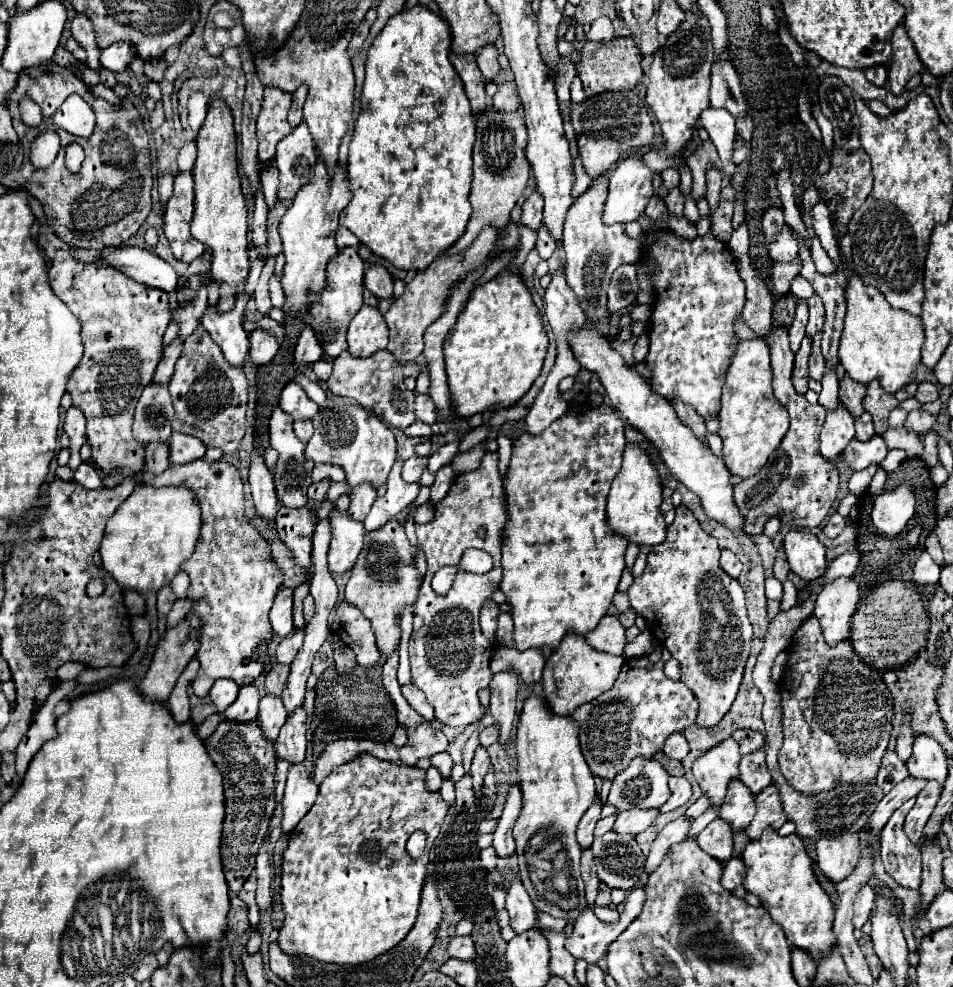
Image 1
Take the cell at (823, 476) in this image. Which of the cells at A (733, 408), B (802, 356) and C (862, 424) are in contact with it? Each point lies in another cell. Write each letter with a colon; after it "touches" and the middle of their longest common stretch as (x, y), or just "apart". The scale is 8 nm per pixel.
A: touches (780, 405)
B: touches (791, 378)
C: apart

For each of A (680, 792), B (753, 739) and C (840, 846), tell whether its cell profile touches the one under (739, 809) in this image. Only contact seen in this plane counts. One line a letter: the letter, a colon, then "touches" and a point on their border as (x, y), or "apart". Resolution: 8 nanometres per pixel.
A: apart
B: apart
C: apart

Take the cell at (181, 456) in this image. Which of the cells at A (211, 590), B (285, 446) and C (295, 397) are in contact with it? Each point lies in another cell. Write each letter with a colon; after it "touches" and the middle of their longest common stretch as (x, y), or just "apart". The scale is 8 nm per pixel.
A: touches (186, 463)
B: apart
C: apart

